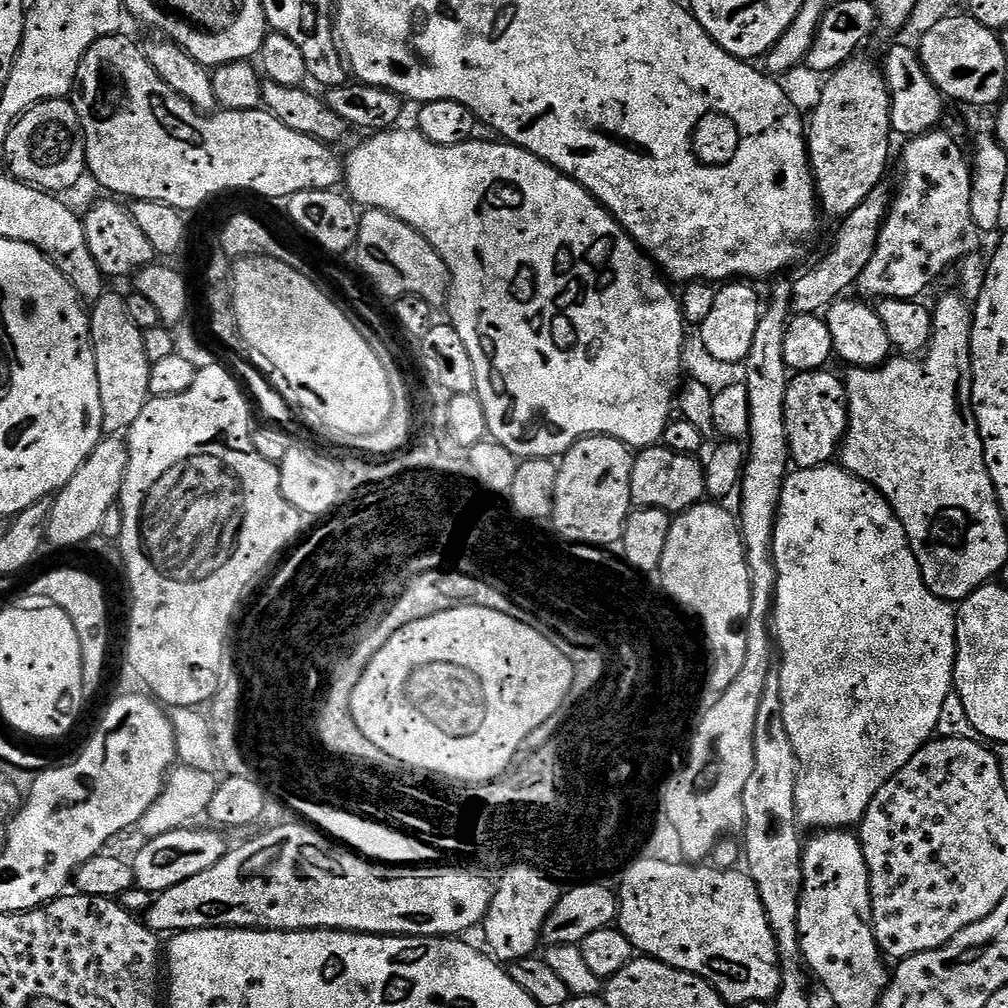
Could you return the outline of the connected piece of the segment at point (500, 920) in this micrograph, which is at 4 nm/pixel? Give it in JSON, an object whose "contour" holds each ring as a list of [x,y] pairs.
{"contour":[[[514,863],[510,870],[499,873],[498,879],[492,889],[492,901],[483,918],[482,929],[491,955],[499,963],[513,964],[537,951],[545,920],[560,901],[562,888],[551,875],[527,863]]]}

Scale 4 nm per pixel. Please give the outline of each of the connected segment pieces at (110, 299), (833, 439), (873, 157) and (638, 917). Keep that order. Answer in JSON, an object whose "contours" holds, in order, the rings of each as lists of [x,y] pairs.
{"contours":[[[[105,290],[90,308],[94,362],[98,370],[98,394],[102,394],[102,426],[105,433],[124,434],[138,419],[150,399],[151,362],[146,358],[144,333],[134,326],[127,299]]],[[[821,370],[797,372],[786,390],[786,434],[788,454],[797,469],[821,468],[837,459],[844,435],[848,433],[848,391],[838,375]]],[[[856,56],[842,67],[829,73],[823,81],[823,92],[818,106],[811,112],[808,120],[809,164],[816,184],[817,203],[835,220],[846,218],[859,206],[860,202],[885,179],[885,172],[890,160],[890,144],[894,141],[892,131],[891,96],[888,83],[879,65]]],[[[633,859],[623,869],[618,887],[618,927],[622,934],[626,934],[633,949],[645,957],[677,968],[679,972],[701,976],[729,1006],[746,1006],[752,1000],[775,1000],[780,989],[776,939],[748,872],[697,866],[692,862],[671,864],[668,860],[640,859]]]]}

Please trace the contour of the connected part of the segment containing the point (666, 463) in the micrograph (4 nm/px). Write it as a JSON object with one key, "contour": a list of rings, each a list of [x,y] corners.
{"contour":[[[663,446],[642,448],[635,453],[630,474],[630,494],[636,508],[661,508],[669,514],[679,514],[705,499],[704,466],[696,456],[687,456]]]}

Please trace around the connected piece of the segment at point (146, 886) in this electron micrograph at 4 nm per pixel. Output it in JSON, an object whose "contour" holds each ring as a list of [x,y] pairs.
{"contour":[[[185,826],[172,829],[166,834],[149,837],[146,843],[131,859],[133,883],[135,887],[153,893],[155,896],[174,885],[208,870],[219,862],[230,850],[225,838],[217,829],[194,830]]]}

